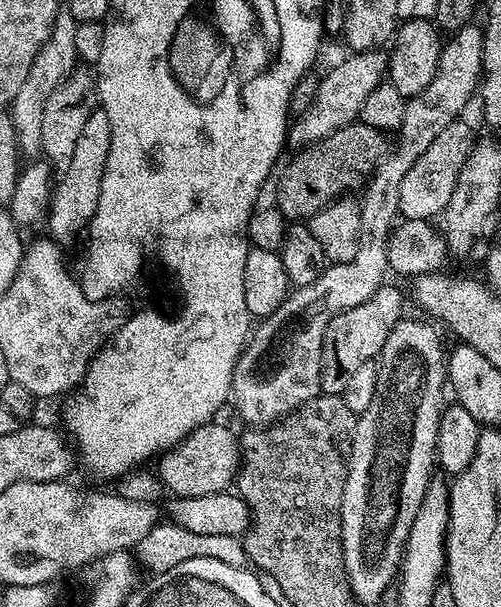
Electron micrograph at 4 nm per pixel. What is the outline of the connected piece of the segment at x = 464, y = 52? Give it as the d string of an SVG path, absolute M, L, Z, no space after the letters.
M473 23L455 30L452 37L443 42L440 58L438 59L438 71L434 71L434 79L430 79L430 87L418 95L407 98L402 111L402 123L398 130L400 139L395 141L393 149L388 156L383 157L376 164L376 170L368 178L367 185L362 190L360 202L360 226L358 227L358 252L350 263L329 264L318 275L313 285L301 285L295 291L289 292L288 297L274 311L273 315L263 318L260 325L251 330L250 340L244 347L232 376L232 392L230 394L230 405L236 408L236 413L248 427L263 427L273 425L280 418L292 413L299 405L306 404L310 399L321 396L320 376L322 375L322 339L326 335L326 327L330 319L334 319L342 310L350 307L358 307L378 291L389 276L388 267L388 237L392 234L394 226L400 217L398 198L402 188L402 179L406 179L406 171L422 159L422 154L450 123L454 123L463 113L468 105L468 100L475 98L478 86L484 72L484 30L479 24Z

